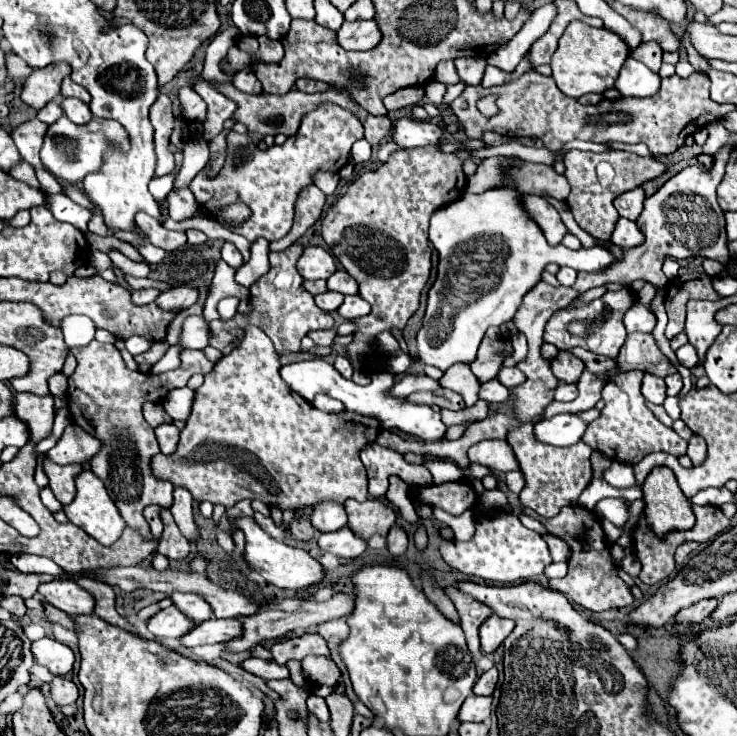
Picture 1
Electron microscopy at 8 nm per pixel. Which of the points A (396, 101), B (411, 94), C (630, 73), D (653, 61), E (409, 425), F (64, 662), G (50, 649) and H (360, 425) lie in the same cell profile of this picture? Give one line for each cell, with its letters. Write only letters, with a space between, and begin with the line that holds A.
A B
C
D
E
F G
H

